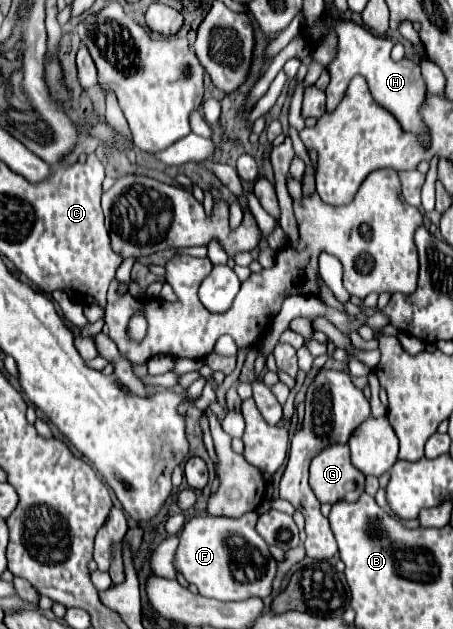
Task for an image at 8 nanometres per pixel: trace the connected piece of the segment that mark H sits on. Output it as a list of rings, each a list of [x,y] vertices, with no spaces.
[[[330,20],[330,22],[334,24],[336,34],[338,34],[338,54],[328,68],[330,76],[332,76],[332,82],[326,88],[328,112],[334,112],[336,106],[342,102],[350,80],[354,76],[364,76],[374,100],[382,108],[392,112],[392,116],[398,120],[398,124],[404,128],[404,132],[416,134],[420,138],[420,144],[424,148],[428,148],[430,146],[430,140],[428,140],[430,134],[428,134],[428,126],[424,124],[422,114],[420,114],[428,92],[426,92],[426,82],[422,78],[422,72],[420,72],[420,64],[414,60],[408,60],[408,58],[394,62],[390,56],[390,50],[394,46],[392,40],[378,38],[370,30],[366,30],[354,22],[346,22],[346,20]]]

